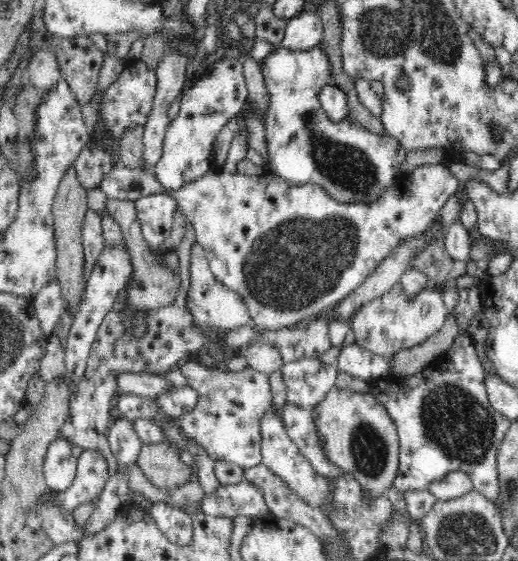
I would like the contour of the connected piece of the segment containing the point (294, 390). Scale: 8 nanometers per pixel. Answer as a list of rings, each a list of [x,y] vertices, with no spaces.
[[[302,358],[283,364],[281,371],[286,384],[286,403],[312,412],[337,380],[337,366],[324,364],[319,359]]]

